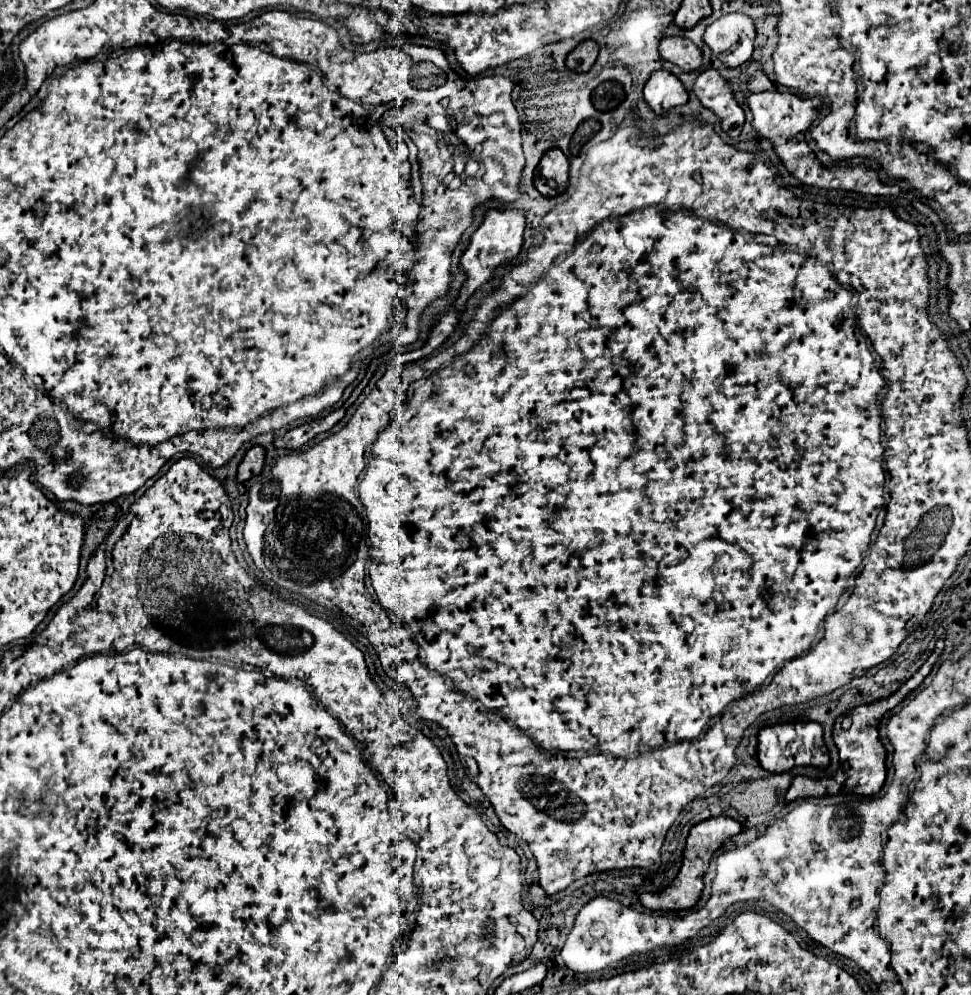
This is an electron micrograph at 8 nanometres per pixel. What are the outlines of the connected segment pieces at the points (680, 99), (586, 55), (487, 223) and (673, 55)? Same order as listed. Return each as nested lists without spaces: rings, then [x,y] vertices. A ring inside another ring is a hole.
[[[659,70],[651,74],[645,84],[645,100],[655,114],[661,114],[675,106],[683,106],[689,100],[689,94],[675,74]]]
[[[583,40],[567,54],[567,68],[573,72],[587,72],[599,54],[599,46],[595,40]]]
[[[507,208],[507,210],[487,210],[481,226],[473,232],[471,242],[469,242],[467,250],[463,252],[463,256],[459,260],[459,266],[463,268],[463,272],[467,276],[463,286],[485,284],[499,264],[513,260],[521,250],[523,230],[525,230],[525,212],[523,210],[511,210],[511,208]]]
[[[663,38],[659,44],[659,54],[683,70],[695,70],[703,64],[701,50],[687,38]]]

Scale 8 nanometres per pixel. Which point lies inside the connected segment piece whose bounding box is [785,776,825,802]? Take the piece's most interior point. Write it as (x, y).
(801, 787)

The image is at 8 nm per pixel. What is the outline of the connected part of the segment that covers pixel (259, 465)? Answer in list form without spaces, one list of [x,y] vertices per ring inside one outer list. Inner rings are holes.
[[[253,446],[247,450],[243,462],[239,464],[237,468],[237,478],[239,482],[245,482],[249,480],[251,476],[257,476],[261,474],[263,470],[263,464],[265,464],[265,448],[263,446]]]

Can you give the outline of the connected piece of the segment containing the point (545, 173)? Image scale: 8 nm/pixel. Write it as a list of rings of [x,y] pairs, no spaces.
[[[559,148],[547,150],[535,170],[535,178],[533,178],[535,188],[547,198],[555,198],[565,192],[567,182],[569,182],[567,156]]]

